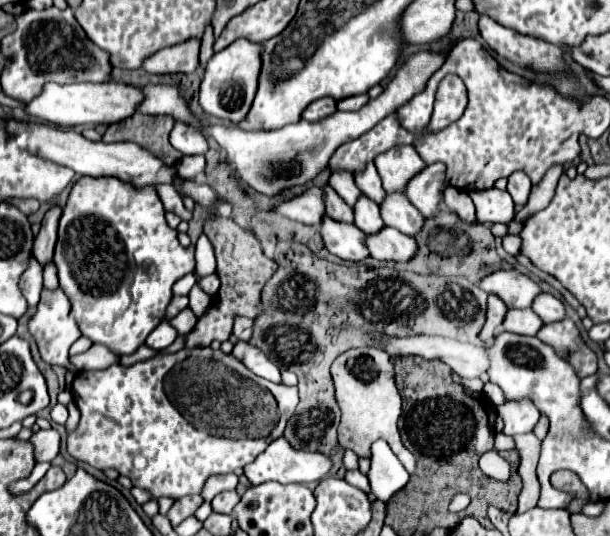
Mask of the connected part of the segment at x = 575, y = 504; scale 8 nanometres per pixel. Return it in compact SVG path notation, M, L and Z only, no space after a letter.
M559 470L551 476L551 484L559 490L565 490L565 492L573 492L577 498L569 504L569 512L575 514L575 512L581 512L581 506L589 502L587 498L587 488L577 480L577 474L569 472L569 470Z

